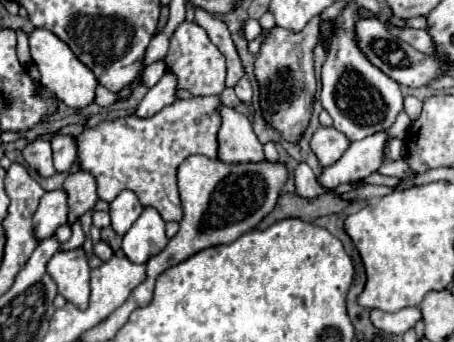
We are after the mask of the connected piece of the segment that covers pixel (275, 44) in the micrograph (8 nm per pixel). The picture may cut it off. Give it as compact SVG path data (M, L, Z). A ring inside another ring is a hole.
M312 18L304 32L284 32L284 28L272 28L262 40L260 52L254 62L254 76L260 86L260 110L266 120L286 142L300 142L312 116L312 104L316 94L314 78L314 46L320 36L320 18Z

